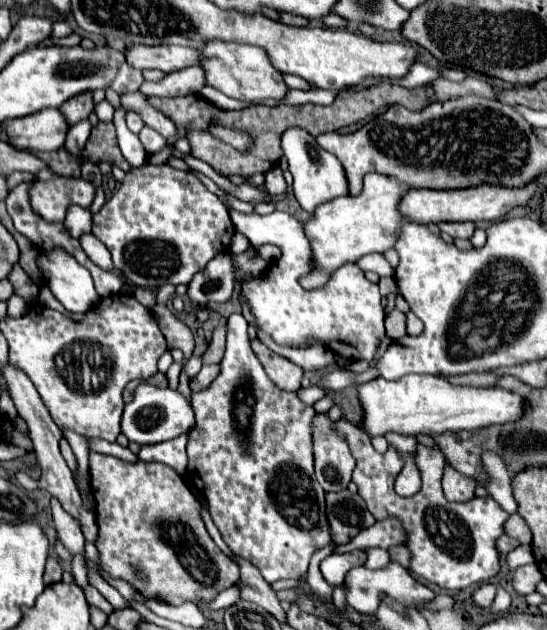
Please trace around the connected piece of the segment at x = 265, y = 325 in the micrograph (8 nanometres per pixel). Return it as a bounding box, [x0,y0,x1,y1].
[229,211,385,363]

